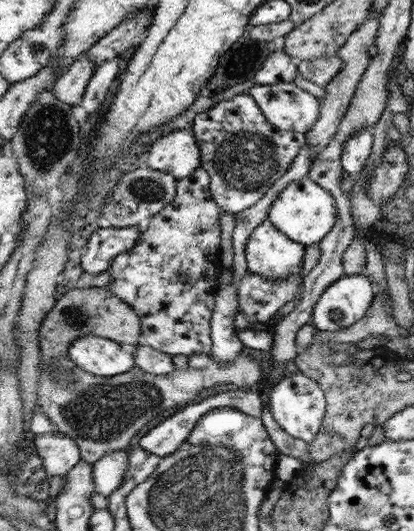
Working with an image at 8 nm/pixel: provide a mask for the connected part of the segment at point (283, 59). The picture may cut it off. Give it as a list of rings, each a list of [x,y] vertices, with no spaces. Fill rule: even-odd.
[[[276,50],[267,56],[263,68],[255,76],[256,85],[273,85],[293,82],[297,75],[297,61],[284,50]]]

